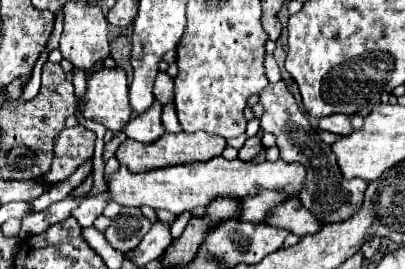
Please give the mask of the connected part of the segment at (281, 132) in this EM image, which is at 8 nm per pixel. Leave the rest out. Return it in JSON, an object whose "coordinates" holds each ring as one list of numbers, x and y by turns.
{"coordinates":[[279,80,275,84,265,86,259,94,259,102,263,104,265,110,261,116,261,132,269,132,277,138,277,148,281,150,281,158,285,162,301,162,307,168,307,182,299,194,303,206,309,208,323,224,341,222,357,214,363,206,363,192,367,188,367,182,363,182,361,178,359,180,343,178,331,146,321,140,319,132,299,110,285,82]]}

